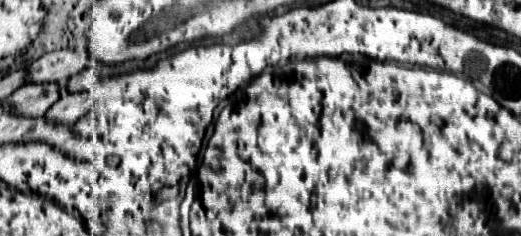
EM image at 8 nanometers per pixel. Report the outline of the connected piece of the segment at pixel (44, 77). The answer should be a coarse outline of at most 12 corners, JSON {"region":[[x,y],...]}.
{"region":[[87,50],[47,52],[27,66],[27,84],[65,82],[85,70]]}

